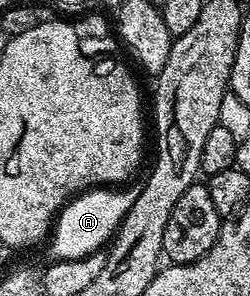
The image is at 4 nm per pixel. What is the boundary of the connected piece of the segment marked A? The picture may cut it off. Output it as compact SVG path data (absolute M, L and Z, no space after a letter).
M134 181L122 188L95 186L83 193L75 194L55 220L48 241L51 253L49 256L57 261L80 259L105 248L118 232L123 219L142 193L143 187L143 182Z

